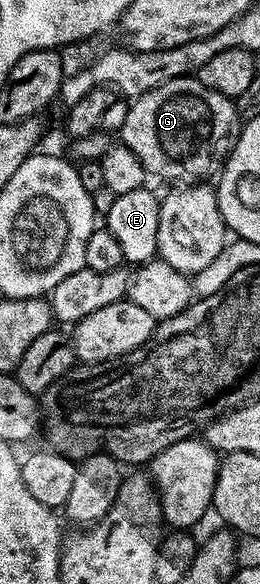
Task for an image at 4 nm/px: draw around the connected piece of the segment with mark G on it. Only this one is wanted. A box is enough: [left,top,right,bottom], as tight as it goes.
[119,75,243,186]

